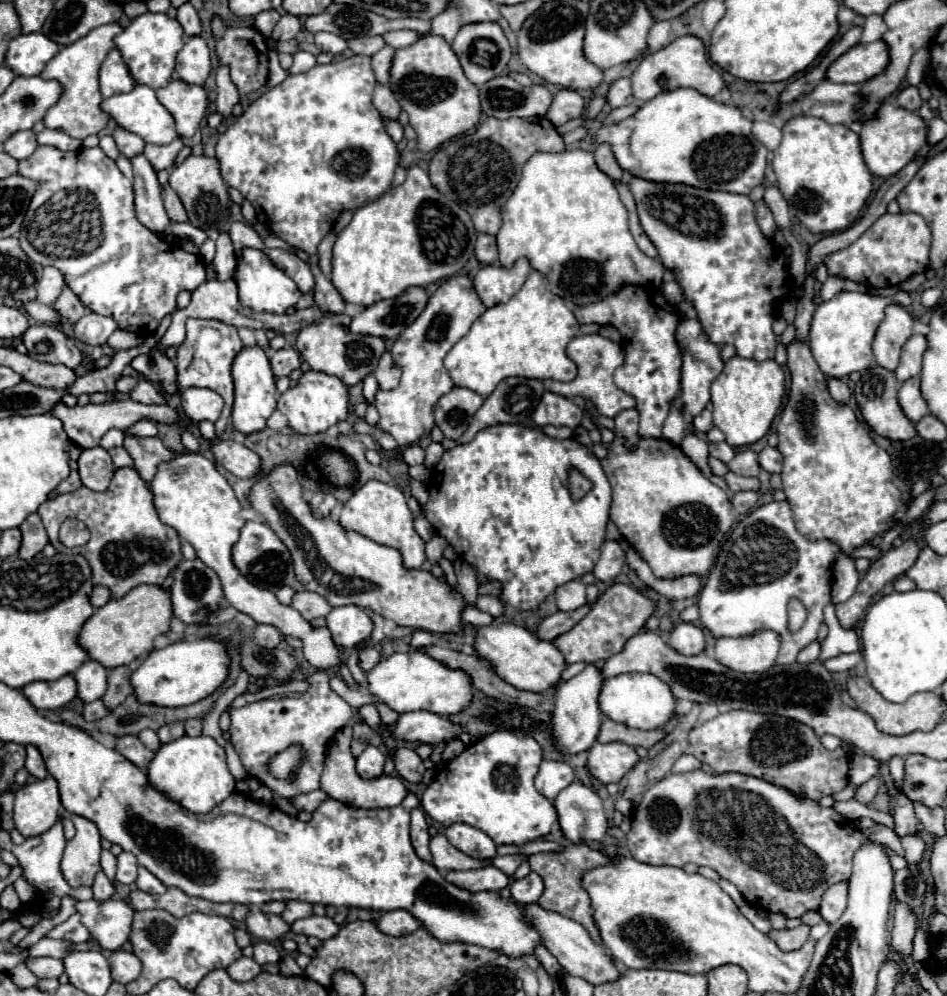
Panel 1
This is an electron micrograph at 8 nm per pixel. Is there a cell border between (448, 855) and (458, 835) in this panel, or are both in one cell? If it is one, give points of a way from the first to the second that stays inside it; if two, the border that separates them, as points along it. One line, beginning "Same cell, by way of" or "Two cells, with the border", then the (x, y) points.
Two cells, with the border (444, 834), (450, 841), (450, 844), (466, 854), (466, 856), (470, 856), (474, 860), (488, 862)

